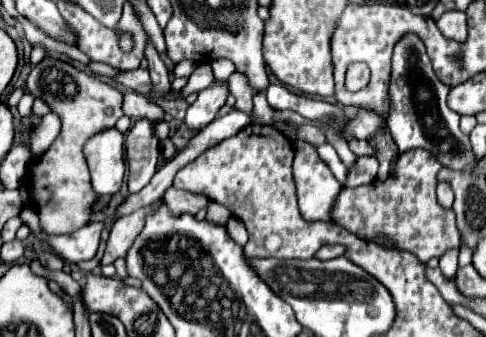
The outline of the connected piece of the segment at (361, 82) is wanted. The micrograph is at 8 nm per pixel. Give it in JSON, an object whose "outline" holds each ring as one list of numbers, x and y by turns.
{"outline":[[352,63,346,72,346,87,350,91,357,91,367,85,370,70,365,63]]}

